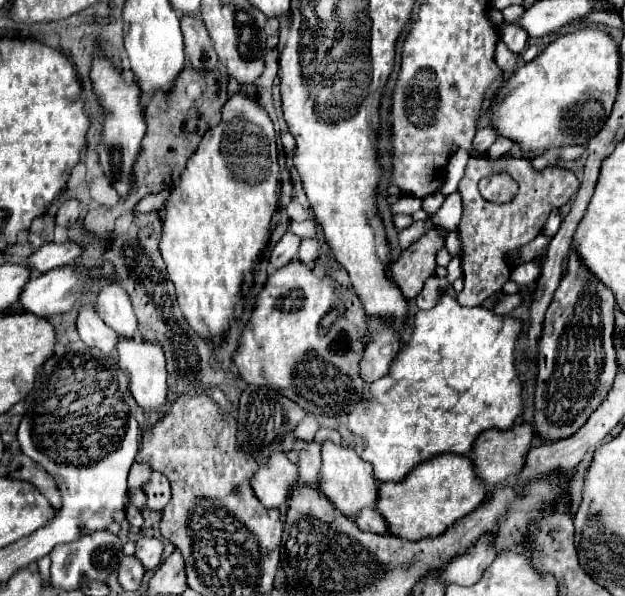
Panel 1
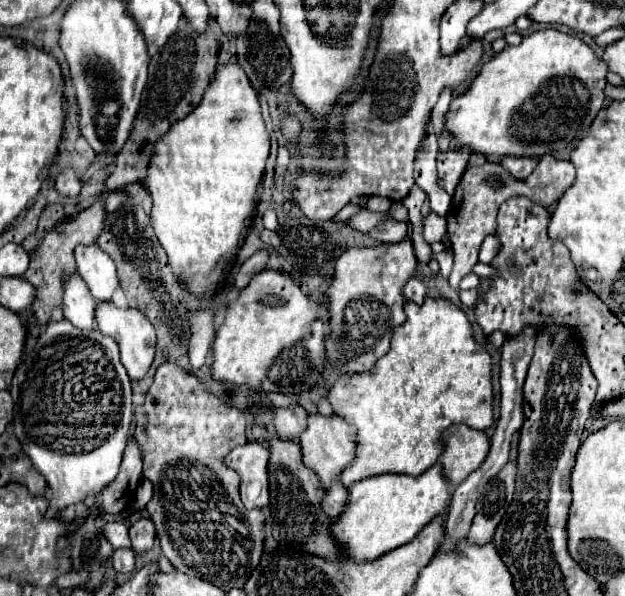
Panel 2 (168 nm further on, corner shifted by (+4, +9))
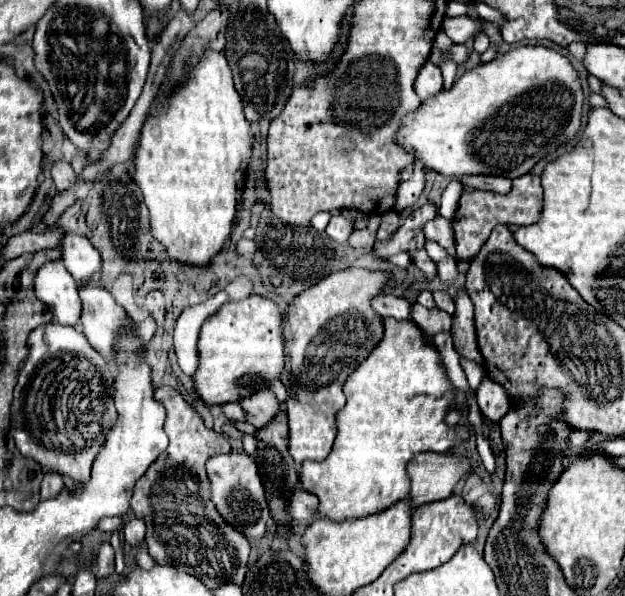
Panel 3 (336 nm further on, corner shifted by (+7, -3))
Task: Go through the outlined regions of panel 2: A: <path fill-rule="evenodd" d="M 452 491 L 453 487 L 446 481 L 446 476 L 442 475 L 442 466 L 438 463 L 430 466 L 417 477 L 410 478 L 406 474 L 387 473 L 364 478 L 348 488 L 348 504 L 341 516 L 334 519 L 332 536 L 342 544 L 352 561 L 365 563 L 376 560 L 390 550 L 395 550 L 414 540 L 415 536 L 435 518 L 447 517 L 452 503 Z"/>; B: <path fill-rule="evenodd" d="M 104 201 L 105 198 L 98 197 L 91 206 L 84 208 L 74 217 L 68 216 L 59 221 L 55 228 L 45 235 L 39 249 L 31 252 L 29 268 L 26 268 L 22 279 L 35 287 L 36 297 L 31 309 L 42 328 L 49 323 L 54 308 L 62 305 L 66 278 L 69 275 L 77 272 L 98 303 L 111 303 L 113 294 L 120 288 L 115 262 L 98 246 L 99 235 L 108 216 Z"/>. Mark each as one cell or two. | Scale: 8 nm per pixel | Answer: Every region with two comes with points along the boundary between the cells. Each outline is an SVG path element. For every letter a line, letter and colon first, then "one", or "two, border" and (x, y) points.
A: one
B: two, border (97, 243), (80, 244), (74, 249), (73, 254), (77, 271)

